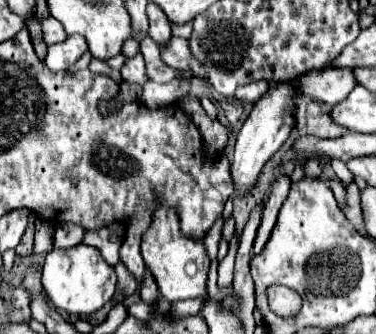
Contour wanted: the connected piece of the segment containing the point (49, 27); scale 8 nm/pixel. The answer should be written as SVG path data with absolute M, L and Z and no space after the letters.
M47 17L47 19L43 19L43 37L45 37L45 43L51 45L51 43L59 43L59 41L67 39L67 33L55 17Z

